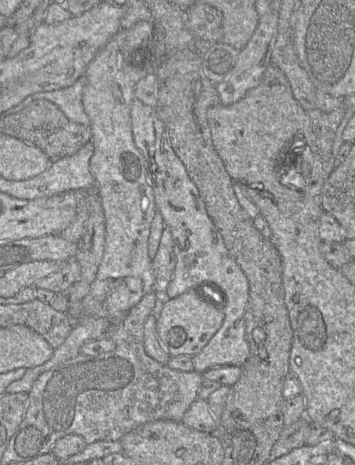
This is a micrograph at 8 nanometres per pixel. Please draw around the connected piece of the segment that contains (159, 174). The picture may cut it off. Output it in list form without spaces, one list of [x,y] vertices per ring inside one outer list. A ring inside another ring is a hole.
[[[134,99],[130,118],[136,147],[146,161],[154,200],[165,226],[172,233],[175,270],[166,290],[168,297],[175,298],[195,287],[202,287],[213,298],[213,288],[223,294],[224,321],[202,351],[193,356],[194,370],[203,373],[215,367],[243,366],[249,357],[246,338],[245,311],[249,300],[249,282],[241,267],[229,254],[223,237],[207,213],[205,202],[195,183],[169,143],[163,121],[155,107]]]

